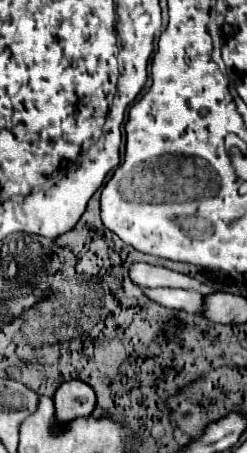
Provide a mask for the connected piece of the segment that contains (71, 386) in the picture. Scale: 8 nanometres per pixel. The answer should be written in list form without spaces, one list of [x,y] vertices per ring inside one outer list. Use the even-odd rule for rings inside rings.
[[[81,380],[63,382],[55,394],[55,422],[57,424],[69,424],[69,420],[89,416],[95,408],[95,394],[91,392],[89,384],[83,384]]]

